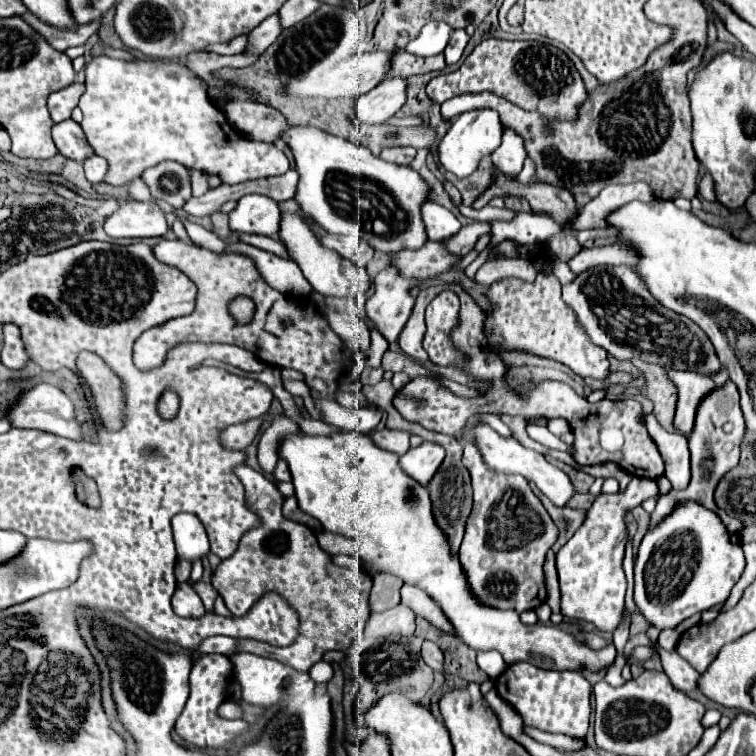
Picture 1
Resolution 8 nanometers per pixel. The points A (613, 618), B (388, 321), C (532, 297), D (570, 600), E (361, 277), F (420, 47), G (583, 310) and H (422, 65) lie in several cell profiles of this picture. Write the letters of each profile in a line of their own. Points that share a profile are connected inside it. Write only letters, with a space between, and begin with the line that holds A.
A D
B
C
E
F
G
H

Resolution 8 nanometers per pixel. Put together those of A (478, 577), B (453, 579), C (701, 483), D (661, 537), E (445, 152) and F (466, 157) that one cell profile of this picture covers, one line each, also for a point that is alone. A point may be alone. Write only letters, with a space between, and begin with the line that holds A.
A
B
C
D
E F

